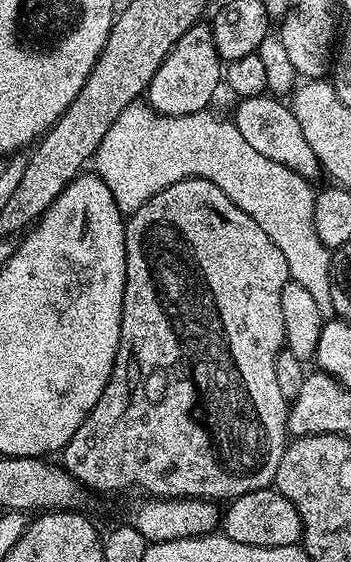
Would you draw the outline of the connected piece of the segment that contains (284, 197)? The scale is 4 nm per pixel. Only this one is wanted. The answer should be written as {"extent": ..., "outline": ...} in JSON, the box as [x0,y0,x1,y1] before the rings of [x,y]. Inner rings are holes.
{"extent":[94,101,334,320],"outline":[[[147,101],[131,102],[118,116],[118,120],[110,124],[110,132],[102,136],[102,144],[98,144],[94,159],[95,165],[100,165],[98,177],[106,184],[106,188],[110,188],[121,214],[125,216],[130,216],[138,208],[142,208],[146,200],[170,188],[170,184],[178,184],[187,178],[201,178],[210,180],[210,184],[218,184],[218,188],[222,188],[222,192],[226,192],[226,196],[230,196],[230,200],[234,200],[234,204],[238,204],[238,208],[242,208],[242,212],[246,212],[250,220],[254,220],[254,224],[258,224],[258,228],[262,228],[262,232],[266,232],[266,236],[274,240],[278,252],[282,252],[286,260],[289,279],[302,284],[302,288],[306,288],[306,292],[310,292],[310,297],[318,304],[318,312],[322,312],[325,320],[331,319],[334,314],[330,300],[332,254],[314,232],[316,190],[313,183],[298,172],[276,164],[250,148],[232,120],[227,117],[219,118],[212,113],[203,110],[197,114],[170,116],[159,114]]]}

